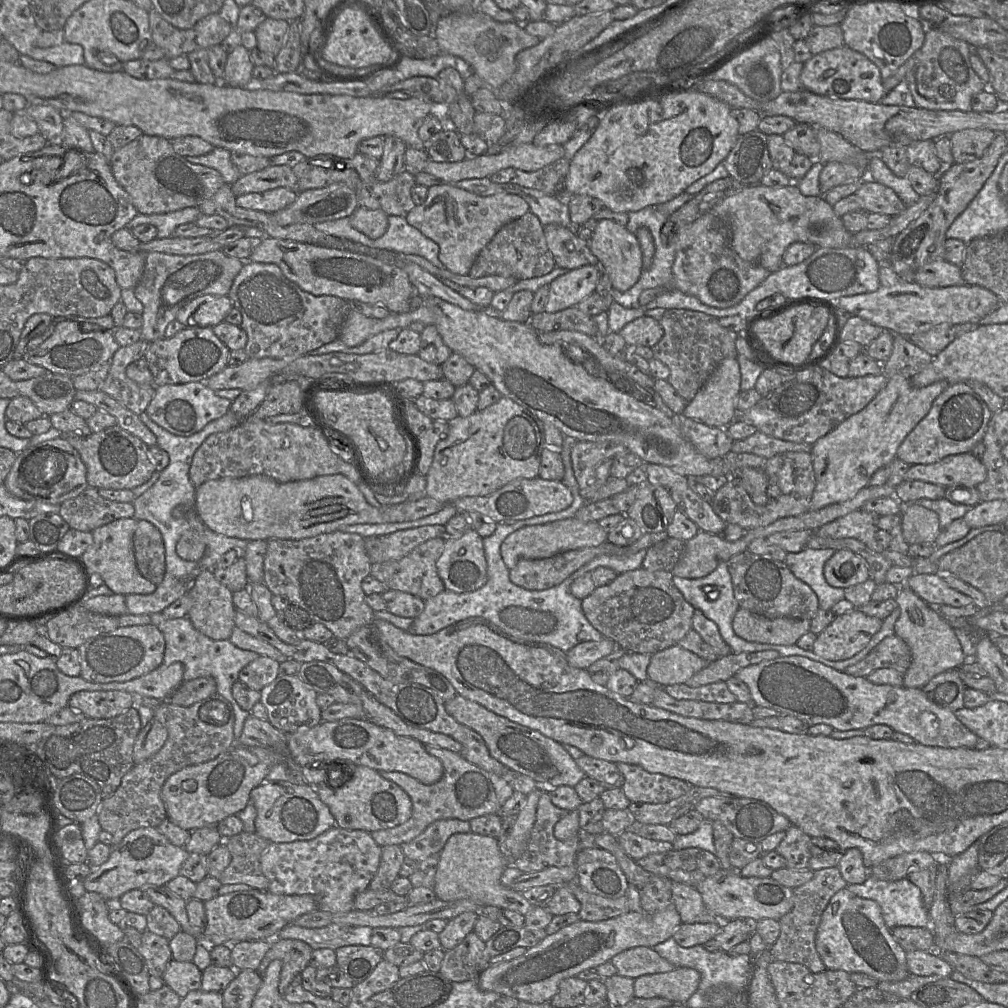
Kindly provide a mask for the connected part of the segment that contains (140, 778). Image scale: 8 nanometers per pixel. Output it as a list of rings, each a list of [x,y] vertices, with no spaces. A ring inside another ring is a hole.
[[[219,693],[191,706],[176,705],[169,700],[161,701],[155,708],[155,718],[167,727],[165,744],[155,755],[135,764],[124,775],[117,790],[103,799],[98,809],[96,816],[101,828],[113,836],[112,846],[120,843],[129,832],[143,827],[157,828],[167,818],[162,788],[172,774],[185,767],[213,760],[237,742],[234,737],[233,707]]]

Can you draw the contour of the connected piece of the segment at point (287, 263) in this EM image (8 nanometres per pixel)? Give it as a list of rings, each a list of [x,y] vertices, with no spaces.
[[[263,236],[247,260],[276,264],[289,280],[316,296],[332,295],[345,300],[381,304],[391,313],[411,310],[410,299],[415,294],[415,289],[407,273],[396,265],[369,255],[327,245]]]

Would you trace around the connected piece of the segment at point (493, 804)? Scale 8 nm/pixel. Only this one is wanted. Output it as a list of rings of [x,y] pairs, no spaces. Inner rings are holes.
[[[424,745],[424,747],[429,754],[437,757],[443,764],[443,776],[436,783],[426,785],[402,772],[379,771],[382,777],[400,786],[412,801],[412,815],[406,822],[396,827],[370,833],[380,847],[408,843],[437,820],[459,819],[470,821],[475,817],[499,814],[500,812],[501,805],[497,800],[489,772],[470,763],[459,753],[431,745]]]

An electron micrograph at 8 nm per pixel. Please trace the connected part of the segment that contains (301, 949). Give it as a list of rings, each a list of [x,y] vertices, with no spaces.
[[[274,938],[257,972],[263,977],[272,961],[282,961],[279,993],[283,997],[290,983],[310,964],[312,952],[313,949],[300,940]]]

